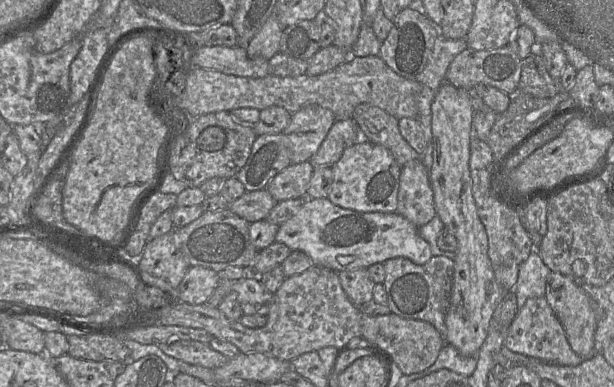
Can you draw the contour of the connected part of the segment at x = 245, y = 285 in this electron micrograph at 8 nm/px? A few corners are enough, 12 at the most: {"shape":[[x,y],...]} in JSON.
{"shape":[[247,274],[233,280],[244,315],[267,316],[274,294]]}

